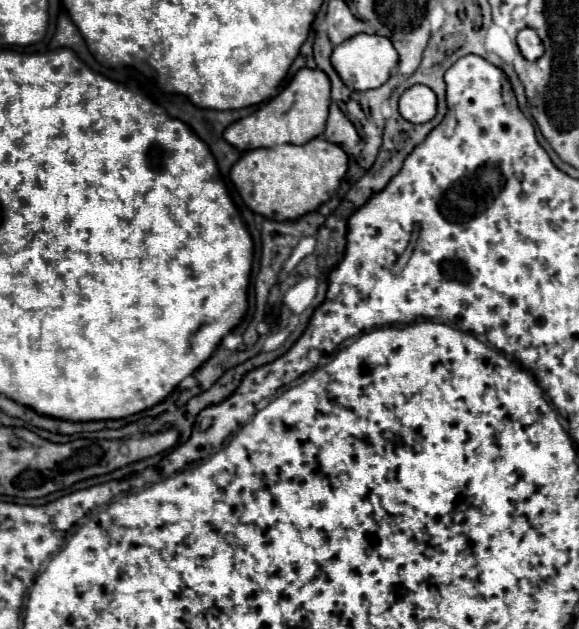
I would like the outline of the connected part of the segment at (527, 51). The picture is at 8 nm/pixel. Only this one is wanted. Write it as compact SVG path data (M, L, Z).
M524 28L518 32L518 46L520 46L522 56L530 62L538 60L544 54L544 46L532 28Z

